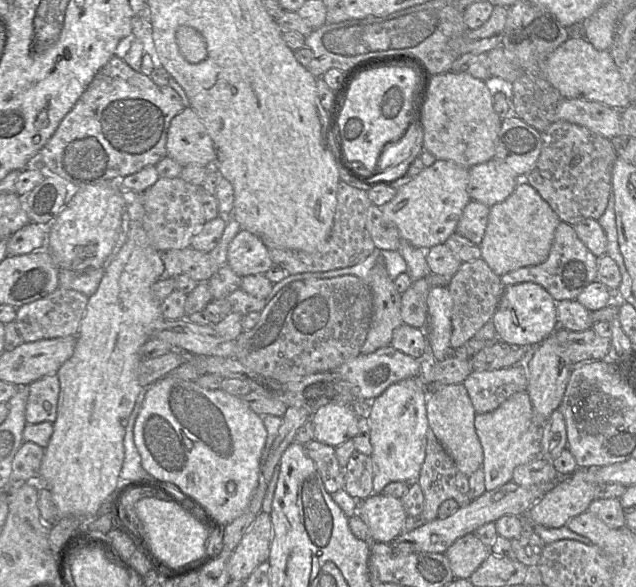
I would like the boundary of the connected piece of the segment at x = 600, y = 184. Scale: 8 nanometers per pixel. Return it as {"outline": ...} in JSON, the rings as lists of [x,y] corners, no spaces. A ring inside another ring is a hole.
{"outline":[[[559,120],[541,133],[541,151],[524,180],[550,205],[561,222],[575,226],[582,220],[598,220],[611,193],[611,172],[618,158],[612,140],[583,126]]]}

